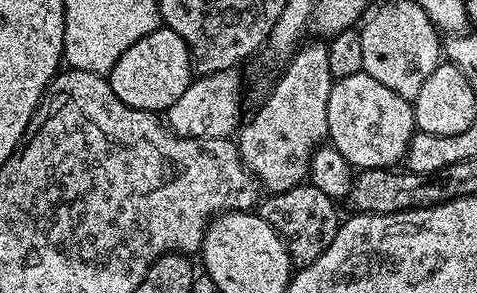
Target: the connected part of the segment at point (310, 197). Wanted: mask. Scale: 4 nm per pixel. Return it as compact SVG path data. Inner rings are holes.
M303 181L287 191L267 194L257 204L256 214L268 221L272 229L276 229L278 236L290 249L291 264L299 268L312 265L312 261L316 261L316 257L320 257L320 253L324 253L324 249L332 245L332 237L336 237L340 226L338 211L334 207L337 207L335 200L320 193L320 189L316 189L313 183Z

